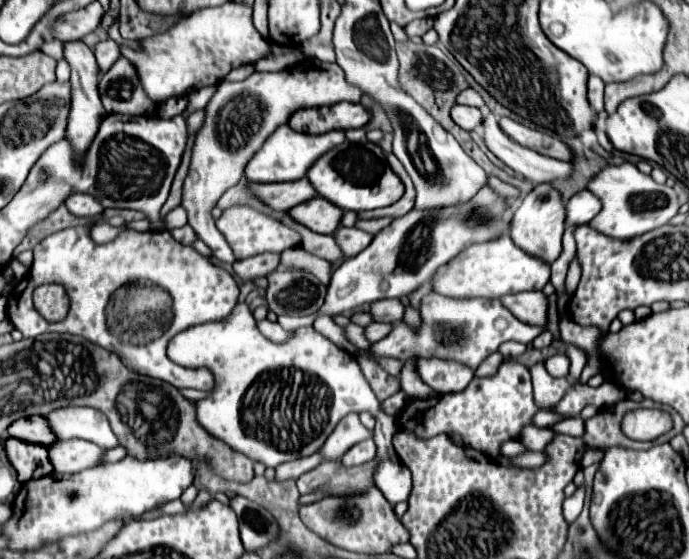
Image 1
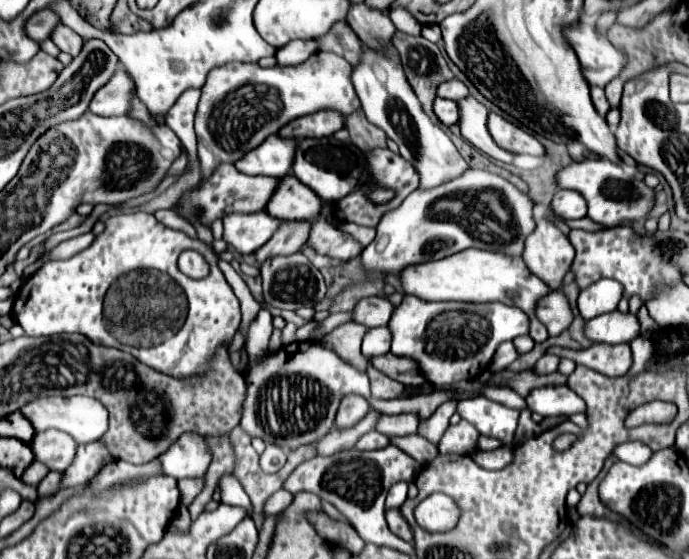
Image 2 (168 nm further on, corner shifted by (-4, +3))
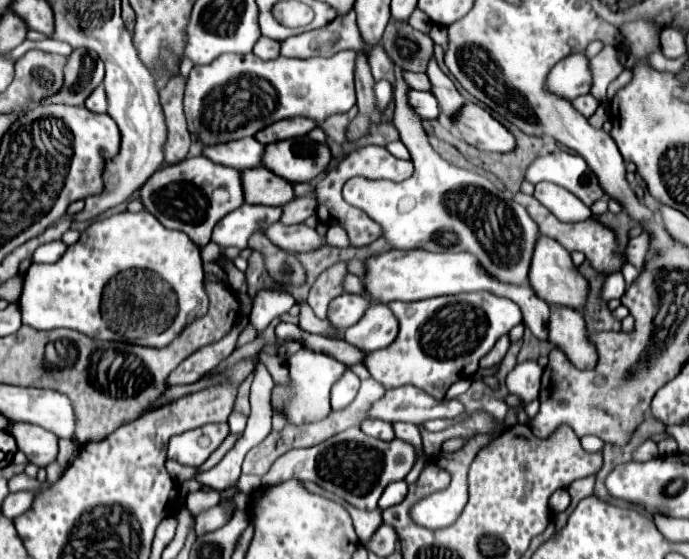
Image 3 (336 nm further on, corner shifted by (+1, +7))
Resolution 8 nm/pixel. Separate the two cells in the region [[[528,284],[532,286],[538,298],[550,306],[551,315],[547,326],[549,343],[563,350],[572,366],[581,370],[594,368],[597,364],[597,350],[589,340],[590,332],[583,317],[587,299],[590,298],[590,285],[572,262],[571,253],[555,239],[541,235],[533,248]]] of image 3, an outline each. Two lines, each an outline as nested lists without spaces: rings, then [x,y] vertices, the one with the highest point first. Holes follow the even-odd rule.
[[[541,235],[533,248],[531,267],[529,268],[529,285],[538,298],[543,299],[548,306],[563,306],[583,312],[590,298],[588,280],[580,274],[578,267],[572,262],[571,253],[555,239]]]
[[[550,306],[549,343],[563,350],[572,366],[589,370],[597,364],[597,350],[589,340],[589,329],[583,312],[569,307]]]

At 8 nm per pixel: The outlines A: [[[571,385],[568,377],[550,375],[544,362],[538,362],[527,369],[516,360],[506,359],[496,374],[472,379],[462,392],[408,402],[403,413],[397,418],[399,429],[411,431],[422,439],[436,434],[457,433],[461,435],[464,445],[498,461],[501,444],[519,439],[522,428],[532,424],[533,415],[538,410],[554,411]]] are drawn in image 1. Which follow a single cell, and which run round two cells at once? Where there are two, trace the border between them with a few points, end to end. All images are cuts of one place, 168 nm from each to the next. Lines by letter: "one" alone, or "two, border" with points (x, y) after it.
A: two, border (530, 369), (532, 397), (539, 409)

